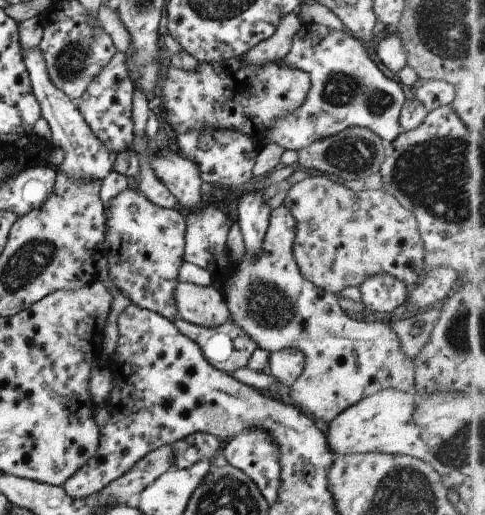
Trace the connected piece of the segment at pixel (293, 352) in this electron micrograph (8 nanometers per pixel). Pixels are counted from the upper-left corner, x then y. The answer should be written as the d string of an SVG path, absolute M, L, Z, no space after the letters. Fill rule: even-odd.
M286 348L269 354L270 373L280 383L290 387L305 370L305 355L297 349Z

